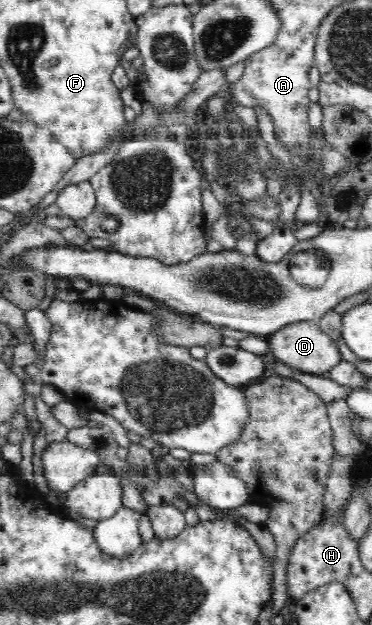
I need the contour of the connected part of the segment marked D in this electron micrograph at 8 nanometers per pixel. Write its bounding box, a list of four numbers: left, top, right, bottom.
[269,321,342,375]

